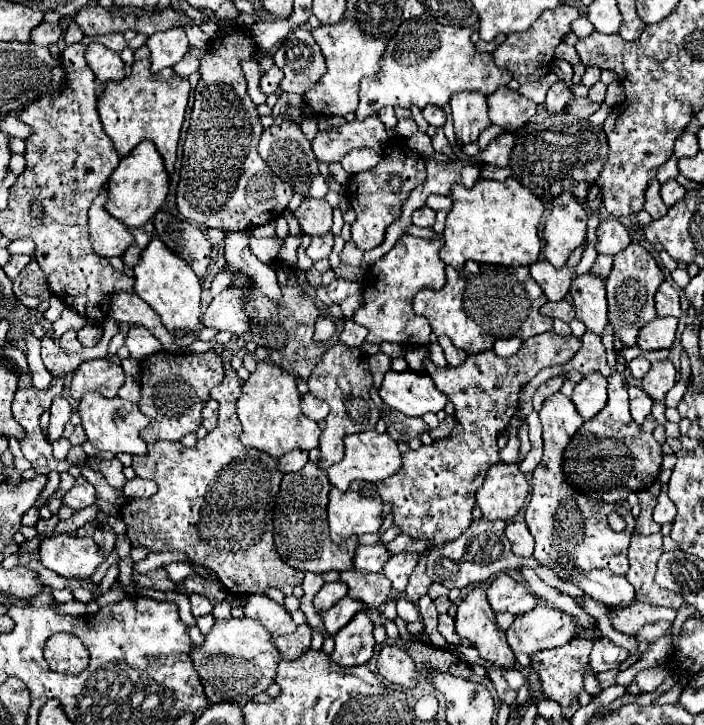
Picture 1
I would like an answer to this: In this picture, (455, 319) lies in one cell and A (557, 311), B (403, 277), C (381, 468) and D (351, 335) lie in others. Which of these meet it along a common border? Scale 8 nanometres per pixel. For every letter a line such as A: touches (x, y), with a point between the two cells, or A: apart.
A: touches (543, 313)
B: touches (430, 289)
C: apart
D: apart

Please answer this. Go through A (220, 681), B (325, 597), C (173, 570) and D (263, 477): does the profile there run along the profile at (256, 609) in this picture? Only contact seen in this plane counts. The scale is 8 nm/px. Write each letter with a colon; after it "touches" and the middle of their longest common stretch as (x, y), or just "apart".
A: touches (261, 624)
B: apart
C: apart
D: touches (253, 594)

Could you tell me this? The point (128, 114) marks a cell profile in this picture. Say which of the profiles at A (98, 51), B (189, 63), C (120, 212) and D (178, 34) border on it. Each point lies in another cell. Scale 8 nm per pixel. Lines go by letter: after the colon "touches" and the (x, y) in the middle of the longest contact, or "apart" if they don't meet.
A: touches (114, 82)
B: touches (177, 73)
C: touches (155, 148)
D: touches (156, 72)

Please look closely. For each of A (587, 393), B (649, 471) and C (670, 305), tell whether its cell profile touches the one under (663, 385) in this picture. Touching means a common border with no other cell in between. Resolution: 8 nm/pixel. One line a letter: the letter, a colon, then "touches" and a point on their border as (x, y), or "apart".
A: apart
B: touches (654, 418)
C: apart

